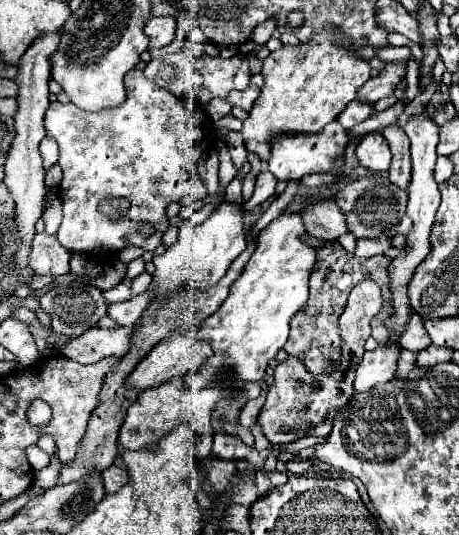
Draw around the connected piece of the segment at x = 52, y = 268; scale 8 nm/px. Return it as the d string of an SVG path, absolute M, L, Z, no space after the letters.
M37 232L29 256L29 266L37 276L61 276L69 272L71 252L65 250L55 236Z

